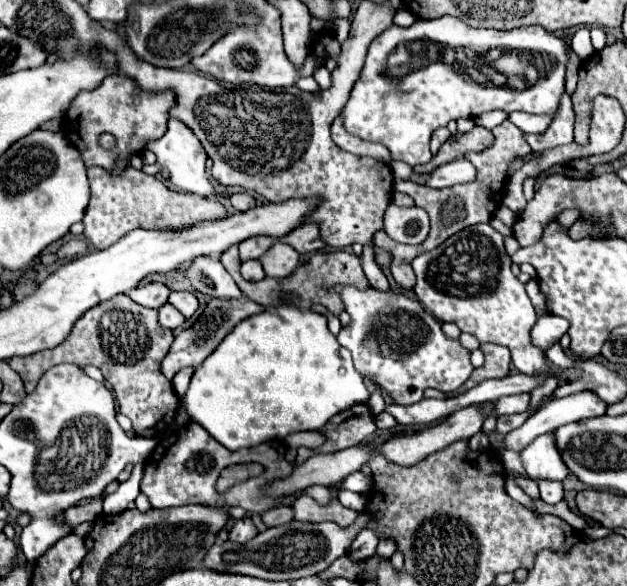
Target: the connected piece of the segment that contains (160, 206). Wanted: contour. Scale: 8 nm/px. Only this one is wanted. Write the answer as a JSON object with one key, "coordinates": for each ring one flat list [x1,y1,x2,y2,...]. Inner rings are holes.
{"coordinates":[[102,167,88,169,90,203,84,215,84,235,96,249,108,249,120,237,132,229,162,229,162,227,186,227,200,219,222,219,226,209,216,199,202,199,192,193,176,193,168,189,160,179,136,169,126,169,120,175,108,175]]}

